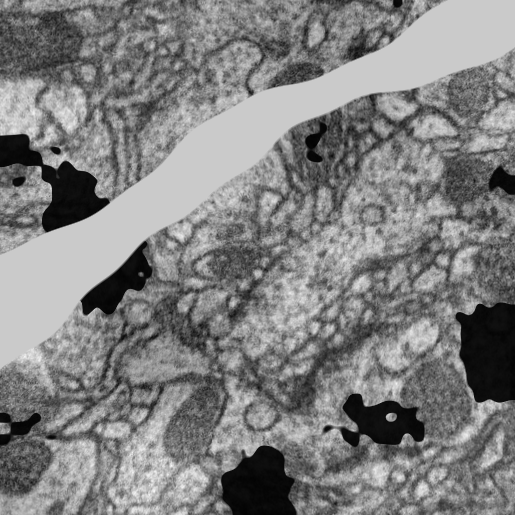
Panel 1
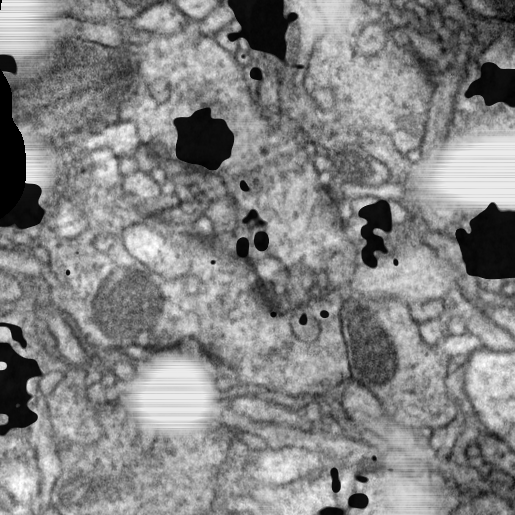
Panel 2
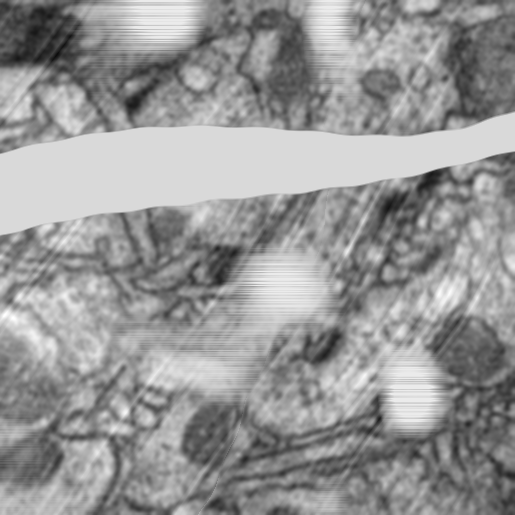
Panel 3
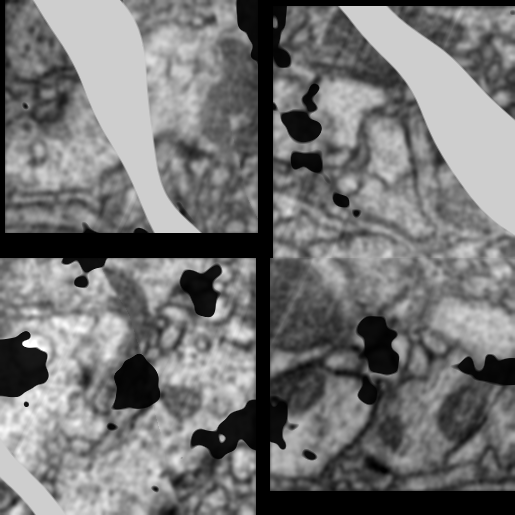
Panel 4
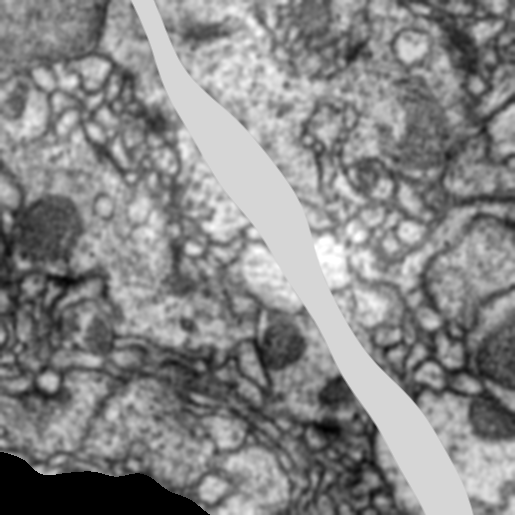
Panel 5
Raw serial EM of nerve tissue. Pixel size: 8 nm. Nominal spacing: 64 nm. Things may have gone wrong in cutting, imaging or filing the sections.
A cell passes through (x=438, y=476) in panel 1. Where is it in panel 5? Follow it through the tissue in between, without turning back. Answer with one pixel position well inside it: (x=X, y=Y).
(x=34, y=284)

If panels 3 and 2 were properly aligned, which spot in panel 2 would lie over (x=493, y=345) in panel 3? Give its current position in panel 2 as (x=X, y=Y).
(x=101, y=297)

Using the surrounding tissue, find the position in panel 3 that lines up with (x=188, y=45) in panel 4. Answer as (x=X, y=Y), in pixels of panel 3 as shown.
(x=398, y=305)

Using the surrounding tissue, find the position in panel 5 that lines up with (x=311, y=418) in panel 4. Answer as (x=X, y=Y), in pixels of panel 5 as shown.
(x=468, y=439)

